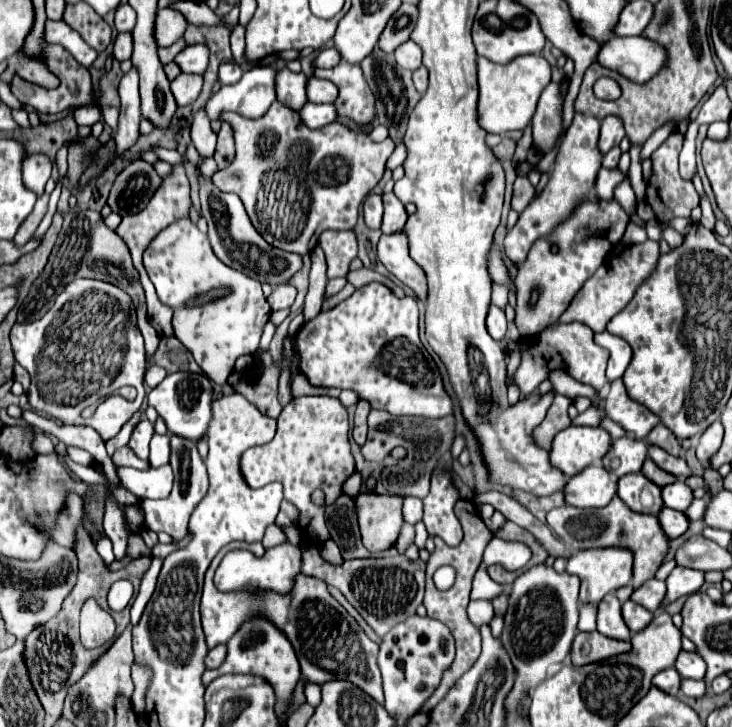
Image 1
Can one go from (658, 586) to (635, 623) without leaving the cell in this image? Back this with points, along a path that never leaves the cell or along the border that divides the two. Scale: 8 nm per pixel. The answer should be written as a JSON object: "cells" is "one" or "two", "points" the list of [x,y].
{"cells":"two","points":[[630,600],[632,600],[634,603],[638,603],[638,605],[645,607],[646,609],[648,609],[648,611],[651,611],[655,614]]}

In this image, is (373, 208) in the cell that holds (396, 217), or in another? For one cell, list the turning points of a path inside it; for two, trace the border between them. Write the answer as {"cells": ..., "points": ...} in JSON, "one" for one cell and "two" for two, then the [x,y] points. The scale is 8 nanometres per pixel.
{"cells":"two","points":[[380,193],[382,196],[384,206],[381,230]]}

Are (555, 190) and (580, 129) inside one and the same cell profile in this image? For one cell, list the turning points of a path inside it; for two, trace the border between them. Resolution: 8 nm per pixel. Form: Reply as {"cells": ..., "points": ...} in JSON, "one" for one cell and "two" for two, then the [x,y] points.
{"cells":"one","points":[[569,158]]}

